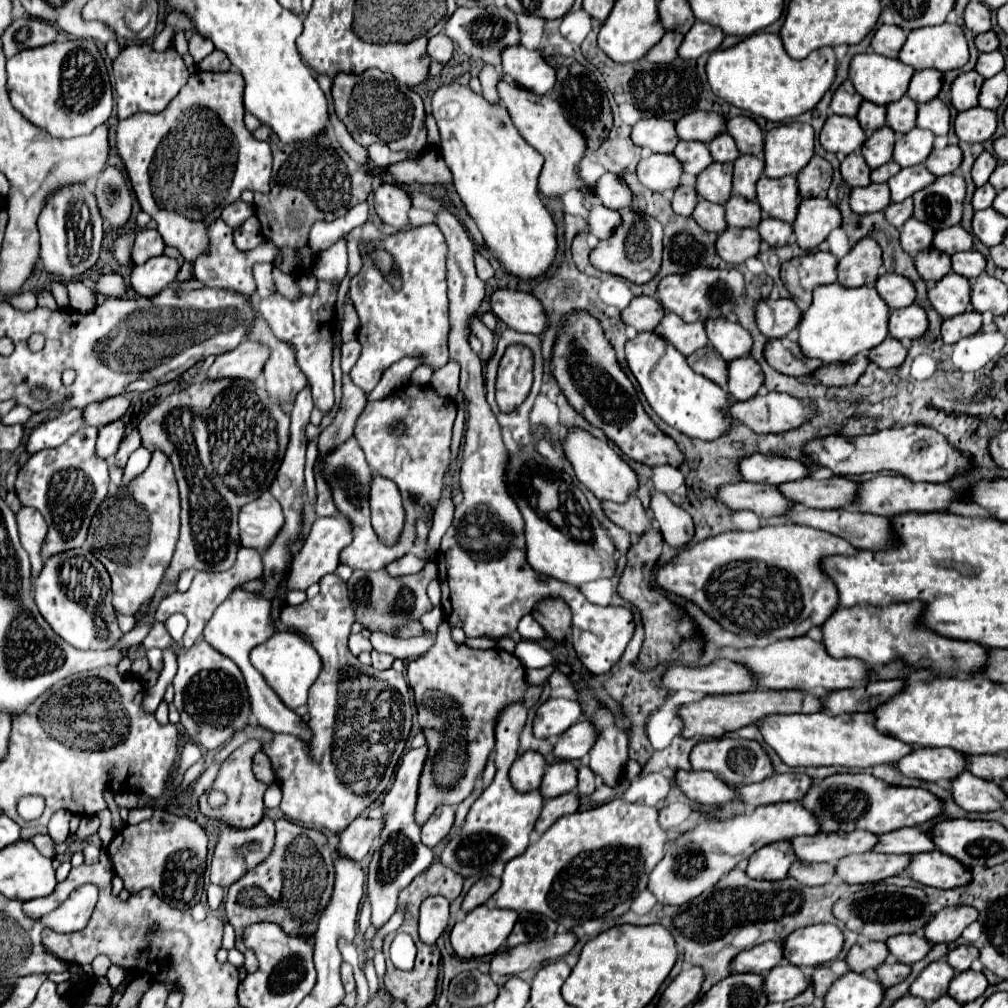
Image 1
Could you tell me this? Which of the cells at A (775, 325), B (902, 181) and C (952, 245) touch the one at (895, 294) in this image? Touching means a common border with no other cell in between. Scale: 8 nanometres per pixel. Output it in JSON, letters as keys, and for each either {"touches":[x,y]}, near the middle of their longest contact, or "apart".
{"A":"apart","B":"apart","C":"apart"}

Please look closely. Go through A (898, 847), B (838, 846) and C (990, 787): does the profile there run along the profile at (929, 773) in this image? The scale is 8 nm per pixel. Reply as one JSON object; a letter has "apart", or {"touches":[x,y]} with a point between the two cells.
{"A":"apart","B":"apart","C":{"touches":[955,776]}}

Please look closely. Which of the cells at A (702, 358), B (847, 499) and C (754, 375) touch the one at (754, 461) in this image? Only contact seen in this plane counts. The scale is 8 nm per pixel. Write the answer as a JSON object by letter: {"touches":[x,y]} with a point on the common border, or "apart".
{"A":"apart","B":{"touches":[793,480]},"C":"apart"}

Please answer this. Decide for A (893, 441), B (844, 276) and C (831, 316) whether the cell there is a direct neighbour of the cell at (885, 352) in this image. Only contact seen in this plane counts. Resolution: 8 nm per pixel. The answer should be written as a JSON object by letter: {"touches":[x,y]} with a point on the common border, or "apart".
{"A":"apart","B":"apart","C":{"touches":[878,344]}}

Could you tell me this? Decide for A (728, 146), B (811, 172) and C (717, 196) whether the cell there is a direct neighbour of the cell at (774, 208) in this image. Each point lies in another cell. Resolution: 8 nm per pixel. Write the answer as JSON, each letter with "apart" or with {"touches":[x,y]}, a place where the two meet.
{"A":"apart","B":{"touches":[797,187]},"C":"apart"}

